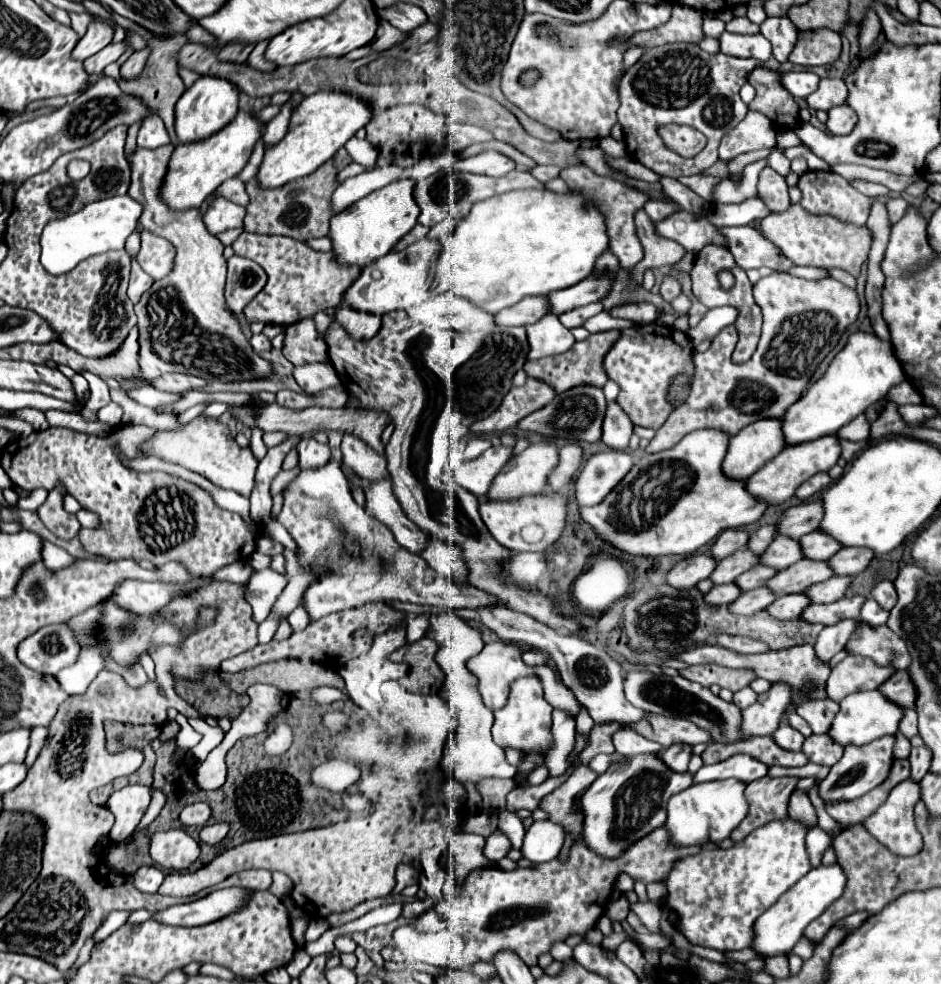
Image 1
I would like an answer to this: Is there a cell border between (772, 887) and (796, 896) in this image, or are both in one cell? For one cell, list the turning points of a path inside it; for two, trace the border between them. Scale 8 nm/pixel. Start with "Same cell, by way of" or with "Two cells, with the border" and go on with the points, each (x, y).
Two cells, with the border (750, 947), (755, 938), (754, 926), (757, 919), (769, 907), (772, 907), (781, 898), (781, 895), (784, 895), (803, 875), (809, 873), (812, 868)

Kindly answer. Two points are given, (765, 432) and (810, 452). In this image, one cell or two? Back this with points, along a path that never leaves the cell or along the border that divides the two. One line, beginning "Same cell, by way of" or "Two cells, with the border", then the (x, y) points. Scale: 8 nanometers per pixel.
Two cells, with the border (746, 480), (759, 471), (767, 461), (779, 455), (787, 446)

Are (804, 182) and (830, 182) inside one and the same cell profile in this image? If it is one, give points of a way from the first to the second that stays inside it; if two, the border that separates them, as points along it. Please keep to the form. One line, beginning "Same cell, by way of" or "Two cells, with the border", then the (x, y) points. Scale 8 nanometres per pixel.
Same cell, by way of (817, 183)

